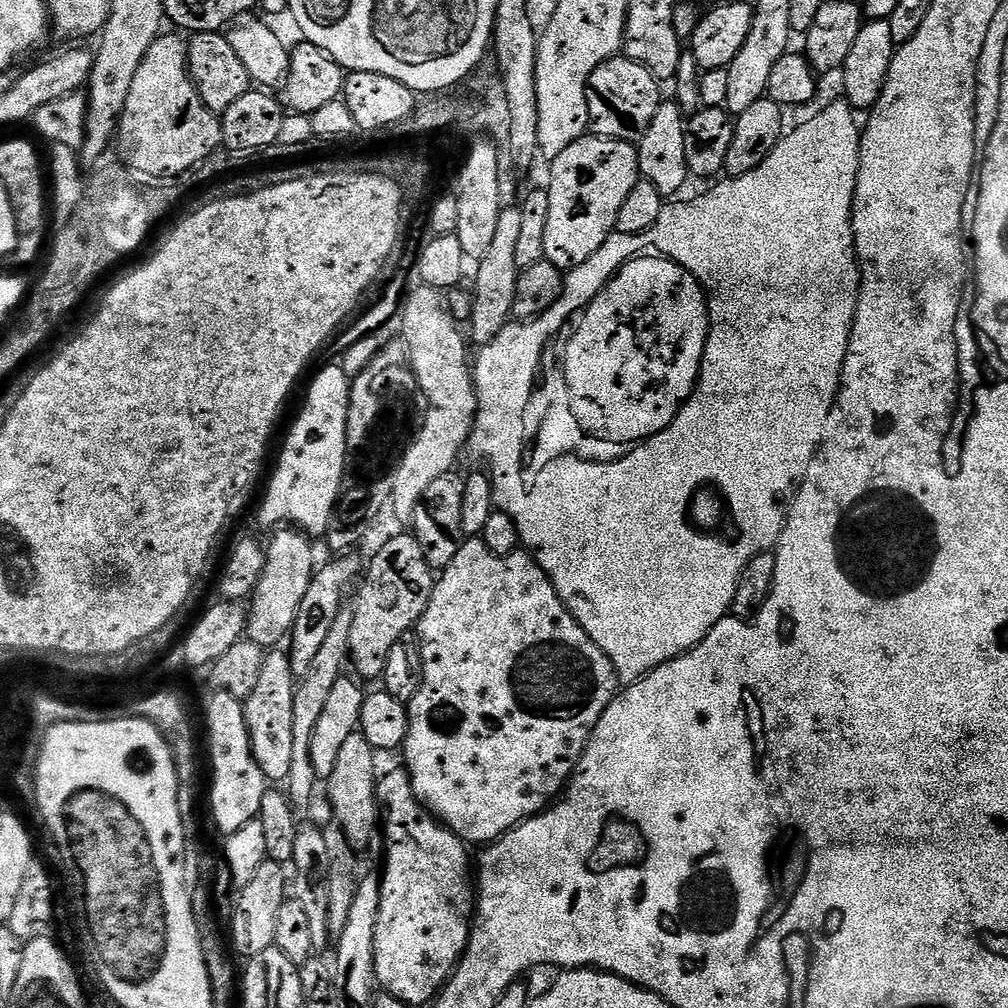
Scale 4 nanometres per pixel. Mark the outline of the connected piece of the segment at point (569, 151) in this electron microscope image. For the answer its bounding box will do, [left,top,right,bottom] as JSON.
[544,134,641,270]

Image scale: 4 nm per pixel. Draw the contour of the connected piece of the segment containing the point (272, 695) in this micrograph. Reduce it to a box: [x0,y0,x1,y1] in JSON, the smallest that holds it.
[243,650,298,781]

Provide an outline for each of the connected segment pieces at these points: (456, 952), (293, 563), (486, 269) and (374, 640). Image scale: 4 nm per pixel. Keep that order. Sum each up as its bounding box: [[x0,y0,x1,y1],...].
[[374,767,478,1005],[247,526,318,650],[472,207,522,346],[350,534,434,680]]

